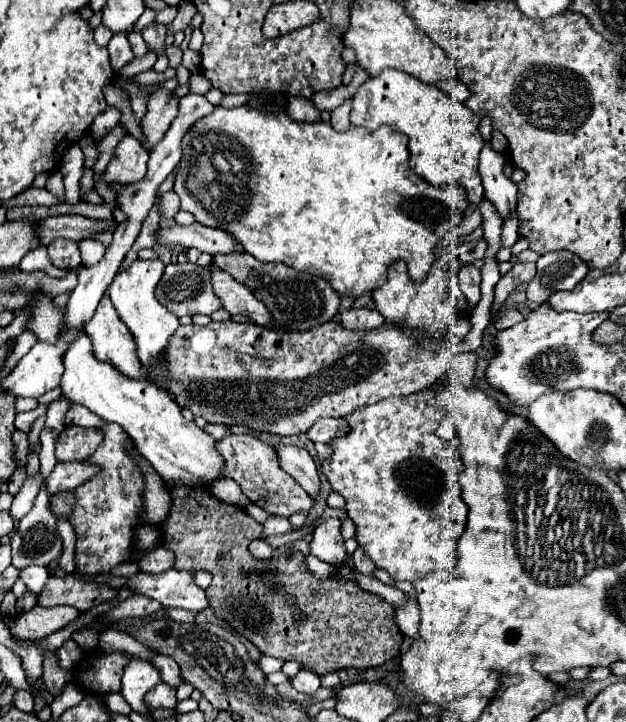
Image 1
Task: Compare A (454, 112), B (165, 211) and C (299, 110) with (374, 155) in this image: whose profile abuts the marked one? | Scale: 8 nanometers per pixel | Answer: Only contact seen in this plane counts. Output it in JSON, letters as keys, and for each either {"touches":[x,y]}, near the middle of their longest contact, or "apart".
{"A":{"touches":[408,159]},"B":{"touches":[178,197]},"C":{"touches":[296,119]}}

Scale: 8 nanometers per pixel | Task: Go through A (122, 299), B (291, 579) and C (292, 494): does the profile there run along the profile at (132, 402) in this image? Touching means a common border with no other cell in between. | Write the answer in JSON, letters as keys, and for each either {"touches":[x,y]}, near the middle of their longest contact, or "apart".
{"A":{"touches":[152,383]},"B":{"touches":[187,486]},"C":{"touches":[222,457]}}

